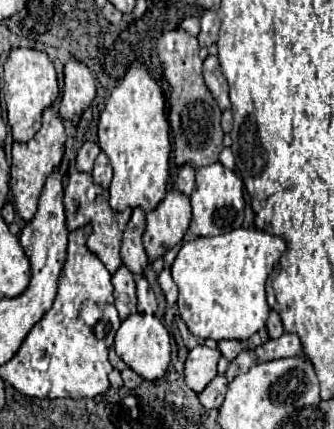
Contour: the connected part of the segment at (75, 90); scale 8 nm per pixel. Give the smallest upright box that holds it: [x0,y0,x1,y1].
[60,59,96,119]

